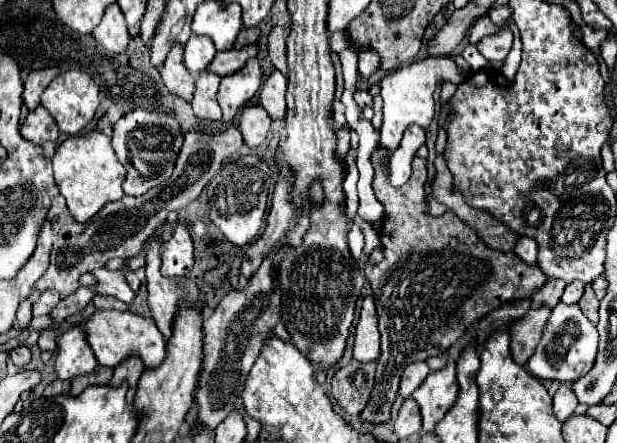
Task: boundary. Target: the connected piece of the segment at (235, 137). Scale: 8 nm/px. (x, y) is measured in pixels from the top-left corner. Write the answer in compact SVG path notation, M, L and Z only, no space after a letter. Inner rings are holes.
M235 125L217 133L187 131L171 179L167 179L163 185L157 185L155 189L149 189L143 197L125 195L123 199L109 203L83 227L81 223L73 221L65 205L65 199L61 195L53 197L49 209L49 221L53 223L55 245L51 251L51 263L43 273L43 277L39 279L37 289L39 291L57 289L61 297L67 297L75 293L75 289L79 287L79 277L83 273L105 267L105 263L113 257L127 259L139 253L143 241L147 241L147 237L155 231L155 225L159 225L159 221L165 221L169 211L181 211L191 201L195 201L203 191L203 187L211 181L211 177L221 169L223 161L227 161L235 151L239 151L241 145L243 145L243 137Z

